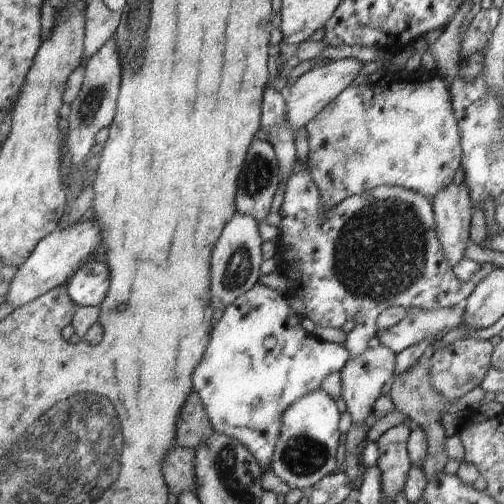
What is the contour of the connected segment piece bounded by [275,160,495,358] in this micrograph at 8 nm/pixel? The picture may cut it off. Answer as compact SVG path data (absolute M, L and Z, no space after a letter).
M298 160L293 162L293 168L291 168L291 174L285 182L285 188L283 192L283 199L278 211L280 216L280 223L278 229L280 234L276 240L276 248L280 255L281 272L291 282L293 282L293 288L291 288L292 296L297 296L303 306L305 306L304 318L309 318L313 322L314 326L319 328L341 328L343 322L347 320L353 320L355 322L353 328L346 334L344 340L344 348L347 350L349 356L359 356L365 348L367 348L367 342L369 338L376 334L375 320L379 316L380 312L383 312L386 308L401 307L401 308L419 308L419 310L431 312L431 310L439 310L439 308L449 308L455 306L457 302L466 299L472 288L475 288L476 284L479 284L491 270L495 270L495 266L488 262L482 262L477 264L477 272L473 278L469 278L467 282L458 280L453 274L452 268L449 268L447 260L443 258L443 248L439 246L439 242L436 238L436 226L434 222L434 214L432 211L431 203L423 198L419 192L413 192L413 190L407 190L401 188L401 186L377 186L367 192L361 192L357 195L353 195L344 198L339 204L330 208L325 208L321 203L321 196L318 194L318 190L311 180L311 174L309 174L309 162L299 163Z

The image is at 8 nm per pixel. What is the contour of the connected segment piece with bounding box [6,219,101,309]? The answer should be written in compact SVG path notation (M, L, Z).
M96 219L72 224L63 229L58 228L47 238L44 238L35 248L30 259L19 267L18 275L15 276L11 290L6 296L6 302L17 309L23 305L31 304L51 290L68 283L89 259L97 257L94 256L93 251L99 244L101 244L101 230L99 230Z

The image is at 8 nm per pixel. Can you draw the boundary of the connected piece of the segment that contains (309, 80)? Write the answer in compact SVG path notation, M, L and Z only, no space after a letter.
M350 57L334 59L329 60L324 66L313 67L297 77L288 89L288 96L284 100L285 118L287 118L289 128L296 131L298 128L305 126L310 120L313 120L319 110L327 106L341 90L350 85L350 82L359 74L361 66L362 63Z

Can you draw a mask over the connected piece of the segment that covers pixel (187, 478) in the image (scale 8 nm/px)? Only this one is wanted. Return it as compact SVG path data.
M177 445L171 448L171 452L163 462L163 474L167 476L167 484L173 494L196 492L197 477L194 473L194 456L194 449Z

